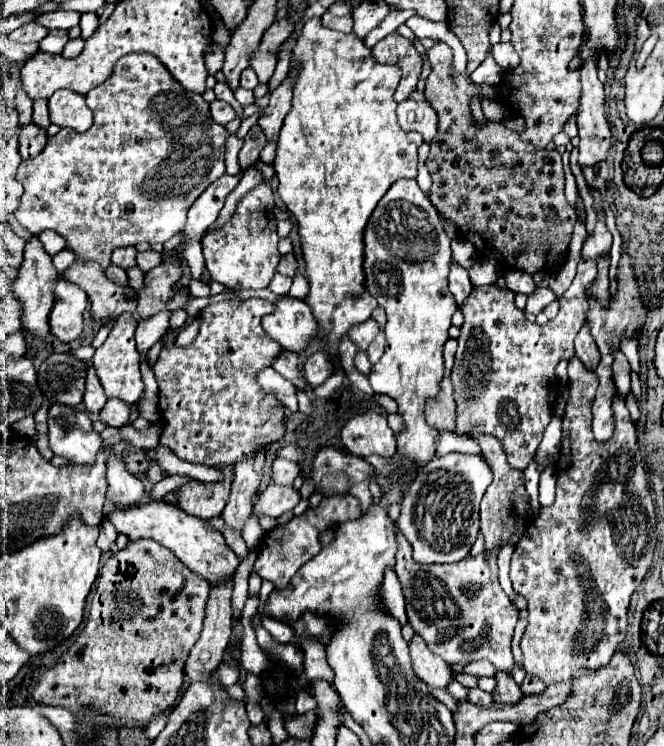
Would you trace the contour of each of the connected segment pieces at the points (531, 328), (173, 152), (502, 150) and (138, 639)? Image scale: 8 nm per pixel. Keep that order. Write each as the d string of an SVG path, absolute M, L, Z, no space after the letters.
M580 260L578 262L578 274L572 282L572 286L564 292L559 299L560 310L556 318L548 321L546 325L526 324L526 316L522 310L514 306L514 292L508 288L498 288L494 284L474 288L470 298L466 298L464 312L464 324L462 334L458 338L458 350L456 360L452 368L452 384L456 390L454 402L456 402L456 428L454 434L476 438L482 434L490 434L502 442L502 448L506 450L506 458L510 468L514 470L526 470L528 464L534 458L534 452L542 440L544 428L554 416L556 406L556 366L560 360L570 360L574 356L574 338L580 332L580 328L586 322L586 288L594 282L598 270L594 260Z
M132 52L124 56L116 64L114 74L102 86L96 86L86 94L86 104L90 104L94 112L92 128L84 134L60 130L56 136L48 138L46 148L36 158L22 160L16 174L16 180L24 186L16 220L34 236L26 242L20 278L14 280L12 288L24 308L22 326L40 338L50 332L50 326L46 326L46 316L54 302L50 290L58 280L54 278L56 268L52 258L36 238L40 232L58 232L66 240L66 250L76 254L76 262L92 260L106 270L110 254L116 248L136 246L138 242L164 244L178 234L194 200L224 174L224 144L230 134L210 118L208 102L200 94L190 94L190 90L178 86L154 54Z
M440 42L428 50L428 58L432 62L432 72L426 80L424 94L438 112L438 134L432 140L430 154L426 158L426 166L432 176L430 202L442 218L458 224L458 234L474 244L480 258L494 258L502 264L502 268L522 270L530 276L536 272L552 274L550 270L558 270L564 262L564 254L568 252L576 224L576 212L564 196L564 170L560 154L546 148L538 150L536 146L522 142L518 132L508 130L500 122L478 124L470 108L472 98L498 100L498 88L486 84L476 86L468 80L462 80L462 74L458 74L452 66L452 48L448 44Z
M130 542L100 568L86 628L80 630L74 644L56 660L56 664L42 674L32 690L32 700L46 706L60 706L70 712L88 706L90 710L112 716L118 728L150 722L156 714L172 708L178 698L178 690L184 682L182 666L202 632L208 592L210 586L158 542Z

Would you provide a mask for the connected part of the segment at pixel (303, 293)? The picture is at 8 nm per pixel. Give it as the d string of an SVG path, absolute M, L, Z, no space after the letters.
M298 272L294 276L294 282L292 282L292 288L288 292L292 298L298 298L298 300L306 300L308 298L308 280Z

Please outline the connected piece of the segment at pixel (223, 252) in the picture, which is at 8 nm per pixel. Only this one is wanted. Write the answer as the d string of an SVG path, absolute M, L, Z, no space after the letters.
M264 182L250 190L236 206L236 212L224 226L216 226L210 234L202 238L204 260L210 276L224 284L226 288L266 288L276 274L280 260L278 234L274 218L274 194Z

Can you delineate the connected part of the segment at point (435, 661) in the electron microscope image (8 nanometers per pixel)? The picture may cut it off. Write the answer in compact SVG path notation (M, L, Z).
M414 634L410 642L410 656L414 662L416 676L432 688L446 688L456 676L456 672L452 672L452 668L442 658L438 658L438 654L426 648L426 642L422 642L418 634Z

